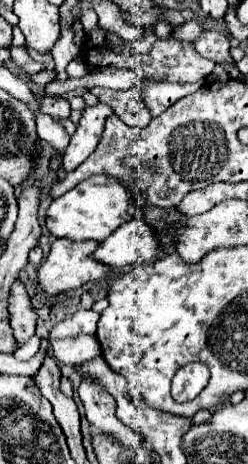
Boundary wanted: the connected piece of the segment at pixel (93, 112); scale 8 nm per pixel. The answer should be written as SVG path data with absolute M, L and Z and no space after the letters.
M106 103L84 109L78 129L62 153L62 167L66 173L74 171L96 149L96 143L100 143L100 135L104 133L104 121L110 113L112 109Z

